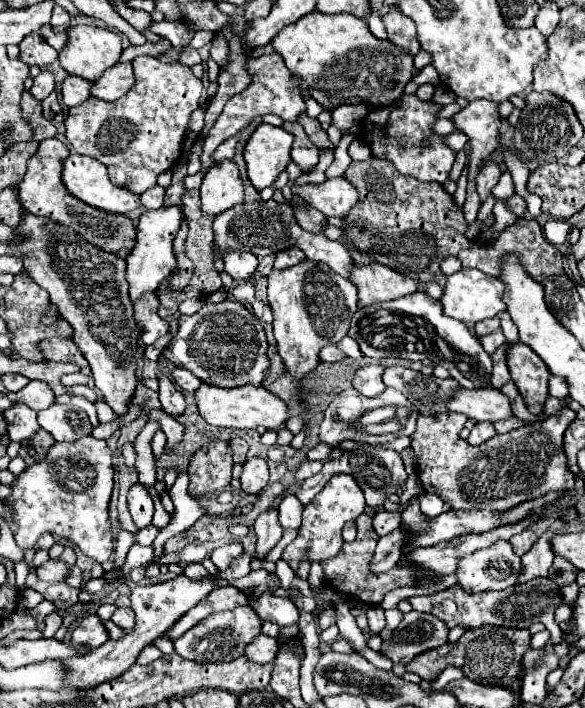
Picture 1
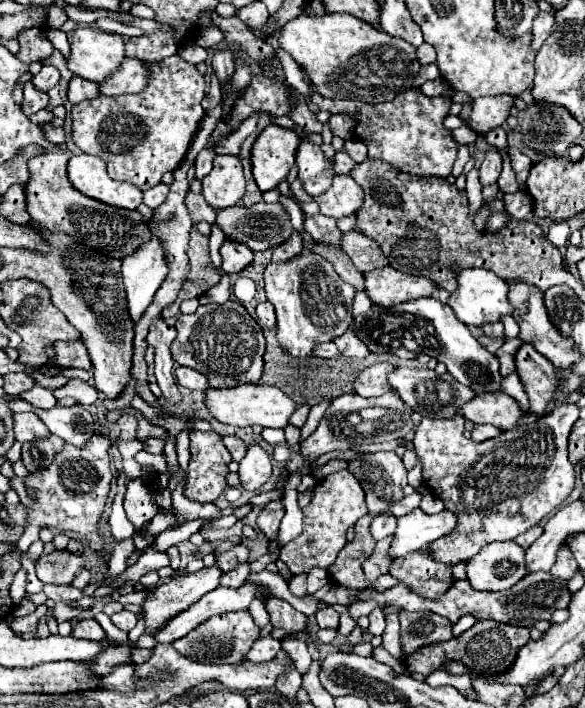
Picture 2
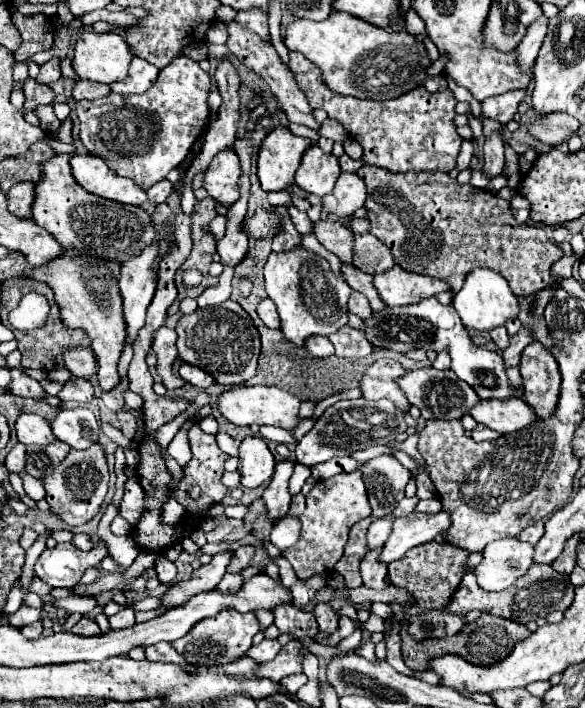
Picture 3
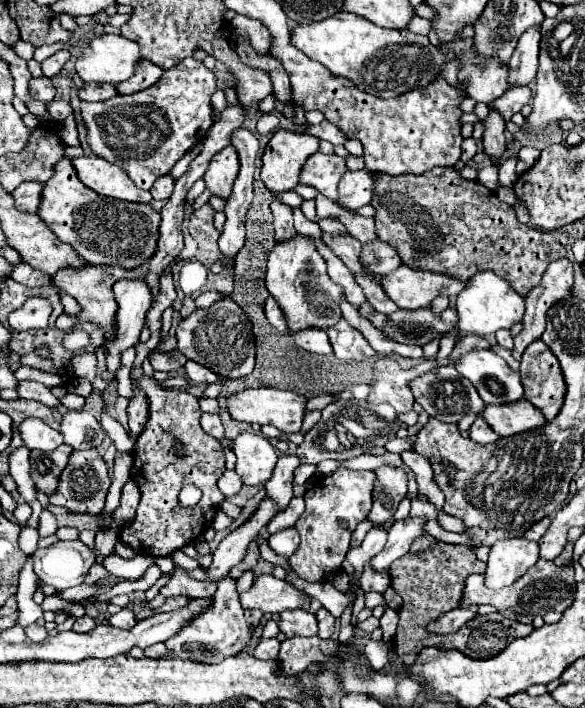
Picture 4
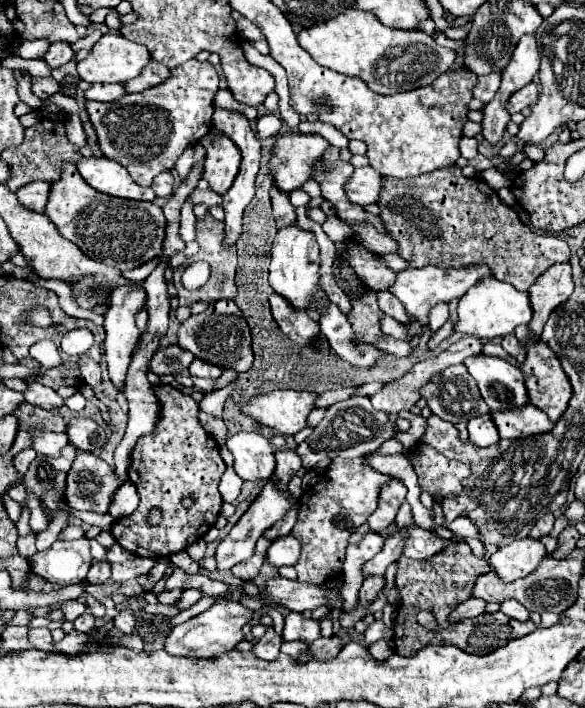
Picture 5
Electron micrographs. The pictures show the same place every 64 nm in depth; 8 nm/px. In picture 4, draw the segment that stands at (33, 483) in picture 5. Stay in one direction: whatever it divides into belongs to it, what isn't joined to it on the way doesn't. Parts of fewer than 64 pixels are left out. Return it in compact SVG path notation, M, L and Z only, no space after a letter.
M60 444L52 452L40 452L40 450L30 452L30 476L38 490L42 490L48 496L52 494L52 488L56 486L56 480L64 470L64 464L68 464L70 452L72 448L68 448L66 444Z

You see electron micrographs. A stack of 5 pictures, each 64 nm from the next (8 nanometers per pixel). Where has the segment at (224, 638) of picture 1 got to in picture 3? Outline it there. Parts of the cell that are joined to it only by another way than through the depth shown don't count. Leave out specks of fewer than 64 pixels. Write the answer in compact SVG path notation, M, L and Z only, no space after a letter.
M218 612L218 616L210 616L208 620L196 624L196 628L192 628L192 632L188 632L188 636L182 636L180 640L174 640L172 646L176 648L176 652L180 652L190 664L198 664L198 666L218 666L218 664L228 664L238 660L240 656L244 656L250 646L252 646L252 638L254 634L260 630L258 620L254 616L254 612Z

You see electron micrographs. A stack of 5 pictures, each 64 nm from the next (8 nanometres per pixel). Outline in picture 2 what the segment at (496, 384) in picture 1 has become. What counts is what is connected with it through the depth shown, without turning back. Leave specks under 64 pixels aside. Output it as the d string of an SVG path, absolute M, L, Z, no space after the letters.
M512 338L512 340L504 340L504 344L494 352L494 356L500 362L500 376L506 378L508 374L514 372L514 352L520 348L522 340L520 338Z

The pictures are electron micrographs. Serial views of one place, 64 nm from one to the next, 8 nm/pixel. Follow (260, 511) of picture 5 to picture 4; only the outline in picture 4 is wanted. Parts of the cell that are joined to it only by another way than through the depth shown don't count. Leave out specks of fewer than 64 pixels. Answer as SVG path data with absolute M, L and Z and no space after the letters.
M264 498L260 508L252 514L252 518L244 526L240 526L236 532L228 534L220 542L220 546L214 550L214 560L206 568L208 578L214 580L214 582L224 578L228 574L228 570L244 558L244 552L246 552L248 544L258 536L260 528L266 526L268 520L272 520L272 516L276 516L276 514L278 514L276 504L272 504L268 498Z

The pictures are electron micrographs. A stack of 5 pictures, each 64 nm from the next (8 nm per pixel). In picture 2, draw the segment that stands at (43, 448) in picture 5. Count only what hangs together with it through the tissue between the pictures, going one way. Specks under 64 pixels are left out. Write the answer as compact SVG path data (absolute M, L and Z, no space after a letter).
M14 412L14 436L18 442L32 442L40 436L48 436L48 428L40 424L40 418L34 412Z

